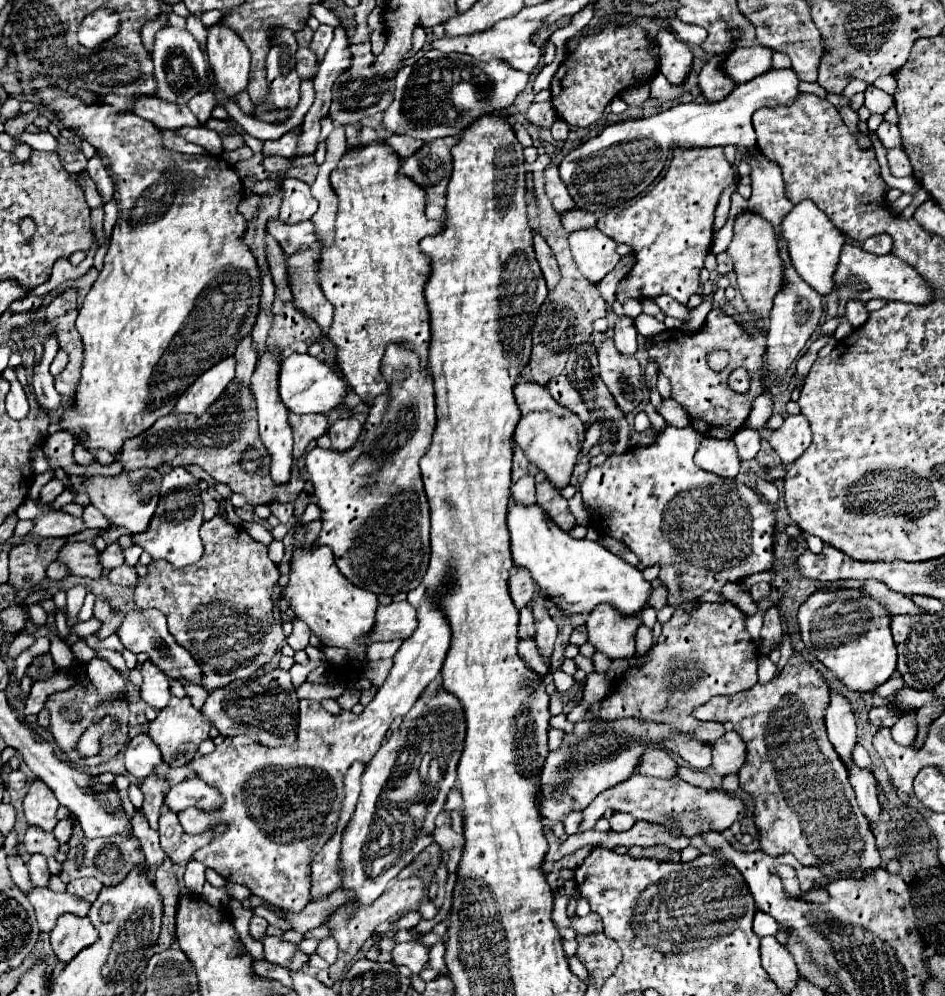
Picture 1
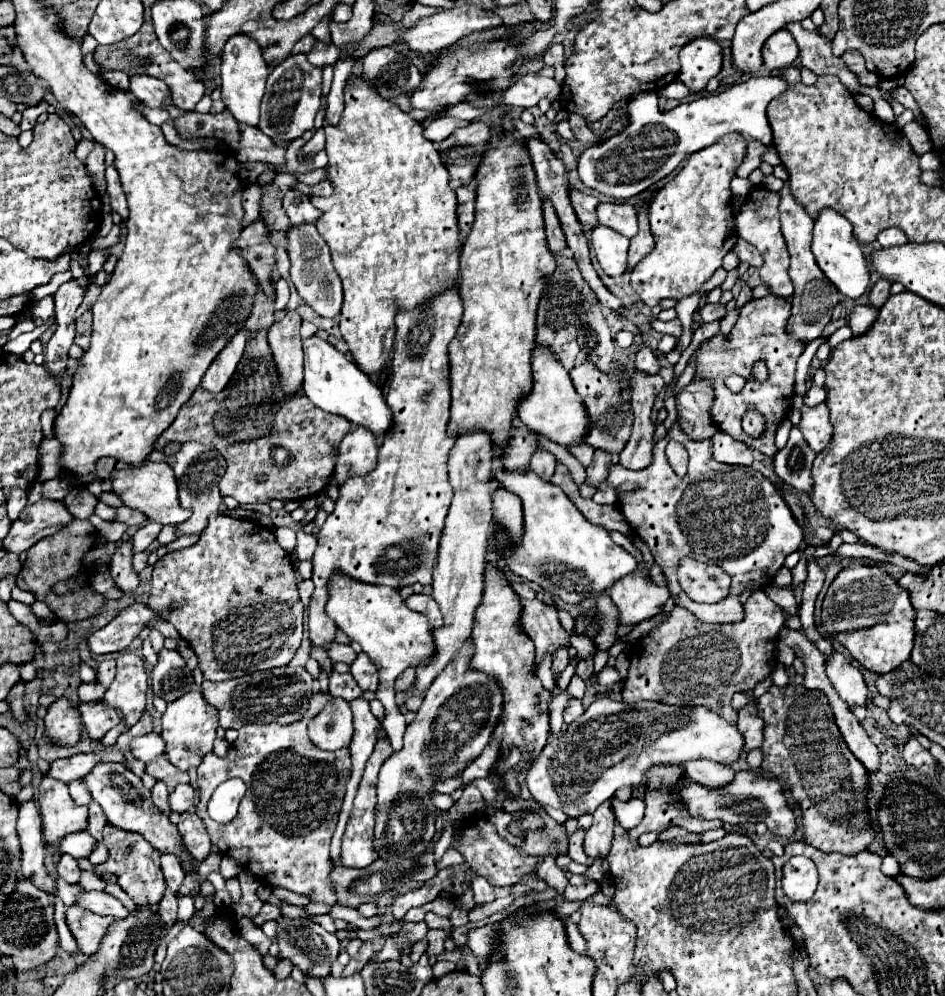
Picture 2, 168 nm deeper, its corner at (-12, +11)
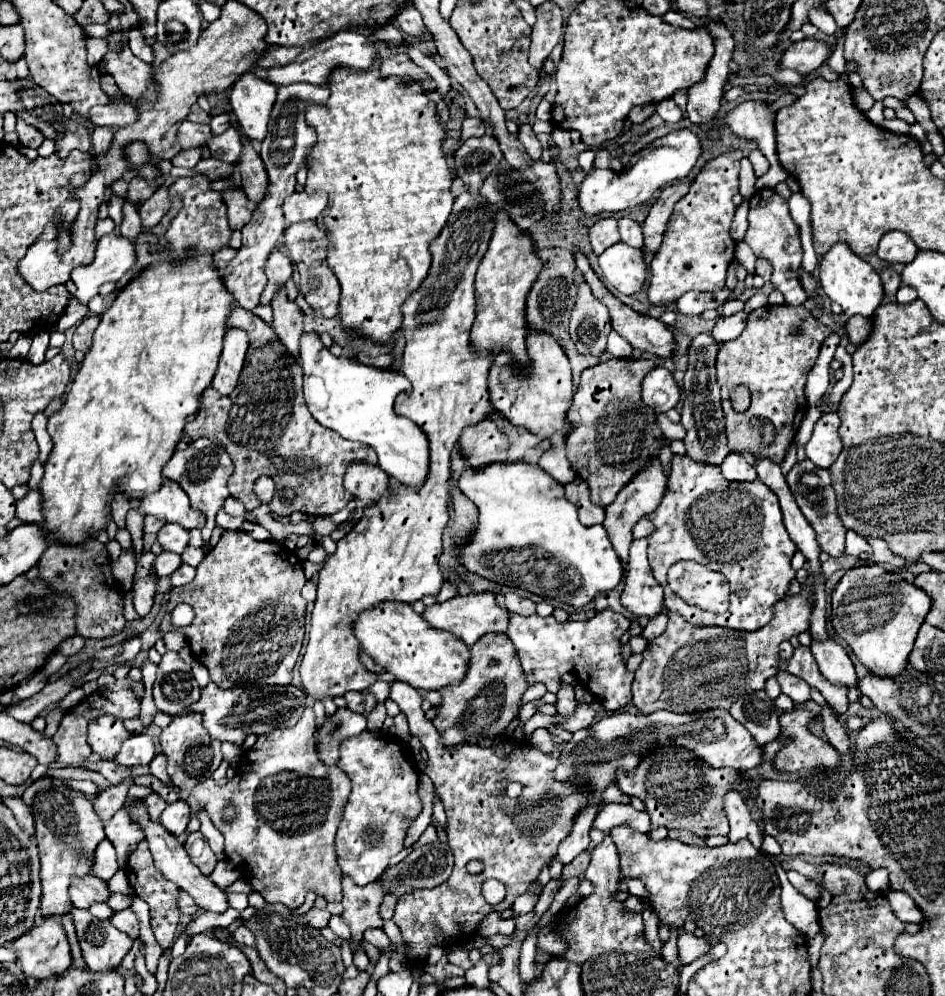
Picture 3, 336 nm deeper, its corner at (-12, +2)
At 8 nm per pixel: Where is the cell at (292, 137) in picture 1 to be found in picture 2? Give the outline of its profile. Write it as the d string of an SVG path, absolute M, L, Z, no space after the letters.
M239 123L239 133L241 133L241 141L239 141L239 149L237 149L237 161L241 161L241 163L263 161L263 163L273 163L273 165L285 163L285 149L277 147L257 127Z

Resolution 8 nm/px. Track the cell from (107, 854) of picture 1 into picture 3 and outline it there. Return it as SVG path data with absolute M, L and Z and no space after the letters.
M139 842L137 850L131 852L129 860L127 860L127 868L125 868L127 876L129 876L129 884L131 888L135 890L135 894L145 900L149 904L149 910L151 910L151 928L153 928L153 934L157 938L157 942L161 944L163 950L167 950L171 944L173 944L173 938L175 938L175 928L177 928L177 922L179 922L179 908L177 908L177 886L173 882L167 882L163 878L163 874L159 874L153 866L153 858L151 858L151 852L147 848L145 842Z

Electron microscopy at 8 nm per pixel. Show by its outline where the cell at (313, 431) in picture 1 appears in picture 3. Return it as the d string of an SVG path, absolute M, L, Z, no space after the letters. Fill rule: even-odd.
M235 306L229 314L229 326L245 328L251 344L247 350L247 360L235 390L221 396L213 388L201 394L201 406L195 420L187 422L183 436L191 440L207 436L219 442L233 460L235 472L229 478L231 498L243 502L247 510L257 508L261 502L253 494L253 482L267 474L275 480L275 496L269 504L271 512L277 516L289 516L299 510L309 516L327 516L345 508L353 498L343 488L343 474L349 462L371 462L377 464L377 454L367 444L351 442L321 426L303 400L301 378L303 372L295 358L283 348L275 338L275 332L267 322L257 318L253 312ZM283 490L293 490L295 498L291 502L283 500Z

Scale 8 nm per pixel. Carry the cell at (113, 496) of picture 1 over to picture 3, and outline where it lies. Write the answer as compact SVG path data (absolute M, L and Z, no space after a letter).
M163 480L163 486L157 492L141 498L137 510L141 514L151 514L155 518L175 522L183 528L203 526L203 514L191 508L189 498L183 492L183 488L171 480Z

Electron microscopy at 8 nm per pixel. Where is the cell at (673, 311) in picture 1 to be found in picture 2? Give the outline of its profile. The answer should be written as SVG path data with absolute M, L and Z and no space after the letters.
M717 303L717 305L705 305L703 309L701 309L701 319L705 321L705 323L713 323L713 321L721 321L723 317L725 317L725 305L721 305L721 303Z

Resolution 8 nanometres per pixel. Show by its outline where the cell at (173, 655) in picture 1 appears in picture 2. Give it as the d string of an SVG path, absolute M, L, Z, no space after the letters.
M135 603L127 609L123 609L109 625L95 631L89 639L89 651L99 657L107 653L119 653L131 645L131 641L141 633L141 629L147 627L147 623L157 621L159 617L141 603Z

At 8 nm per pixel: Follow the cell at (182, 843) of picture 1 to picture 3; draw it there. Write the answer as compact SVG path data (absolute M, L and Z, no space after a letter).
M191 832L185 840L185 850L191 858L191 862L207 876L213 872L217 858L213 854L213 850L209 848L209 842L201 836L201 832Z

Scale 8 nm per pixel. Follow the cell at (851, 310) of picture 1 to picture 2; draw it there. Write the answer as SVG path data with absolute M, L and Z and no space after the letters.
M879 279L873 287L871 287L871 295L869 295L869 305L873 305L875 309L879 309L891 295L891 281L889 279Z

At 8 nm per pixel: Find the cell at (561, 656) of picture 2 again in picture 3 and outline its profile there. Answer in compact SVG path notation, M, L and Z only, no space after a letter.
M561 684L559 692L557 692L557 712L567 716L575 710L575 706L577 706L577 700L575 700L573 686L571 684Z

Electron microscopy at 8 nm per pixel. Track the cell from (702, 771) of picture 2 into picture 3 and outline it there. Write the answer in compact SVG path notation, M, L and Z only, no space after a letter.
M729 790L725 794L725 814L727 814L729 826L731 826L729 842L739 842L739 840L747 838L753 842L755 848L761 848L763 834L761 834L757 822L751 818L743 796L739 796L735 790Z

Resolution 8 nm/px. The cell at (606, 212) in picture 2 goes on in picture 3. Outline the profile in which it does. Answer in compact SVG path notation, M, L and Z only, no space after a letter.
M619 218L619 236L621 242L635 246L635 248L643 248L643 232L641 232L641 224L631 220L631 218Z

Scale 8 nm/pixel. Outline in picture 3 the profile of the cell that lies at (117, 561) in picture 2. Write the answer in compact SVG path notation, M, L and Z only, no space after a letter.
M143 552L137 558L135 564L135 576L133 576L133 604L135 612L139 616L145 616L151 606L153 606L153 596L155 596L155 578L149 576L149 568L153 568L155 554L153 552Z

